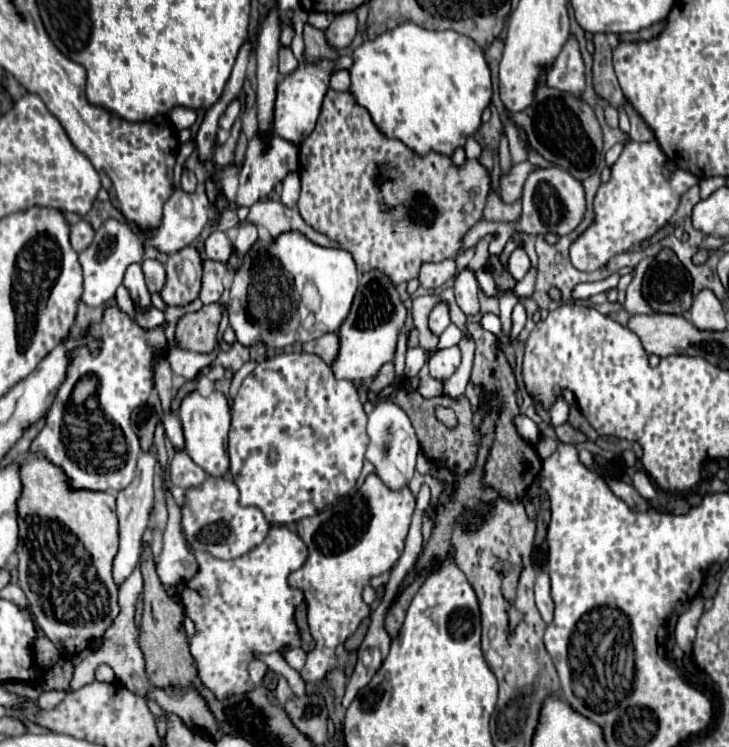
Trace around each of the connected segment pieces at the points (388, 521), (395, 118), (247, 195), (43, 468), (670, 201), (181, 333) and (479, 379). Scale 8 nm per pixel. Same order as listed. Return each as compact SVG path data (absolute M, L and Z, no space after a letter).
M372 473L364 485L344 497L342 503L296 523L298 535L308 547L308 559L298 571L292 571L288 583L304 591L308 627L316 643L306 657L306 665L300 669L304 681L320 681L328 671L340 667L334 649L370 615L370 607L362 601L362 589L372 577L392 569L402 555L414 507L416 499L408 487L390 491L380 477Z
M402 23L372 41L364 41L352 57L354 65L350 69L350 91L356 95L356 101L370 111L372 121L382 133L392 139L400 139L416 153L424 155L432 149L452 155L452 151L462 147L466 137L474 135L480 127L480 115L492 97L492 83L484 53L470 37L456 31L430 31L416 23Z
M272 131L268 133L268 137L262 137L260 133L256 133L248 141L244 163L242 163L240 173L238 173L240 189L236 195L236 203L250 207L252 203L256 203L264 195L268 195L278 183L282 183L282 179L292 171L298 171L298 147L288 143L280 135L274 135Z
M44 457L24 461L20 465L20 479L22 495L16 501L20 529L20 543L16 549L20 587L46 637L60 647L62 655L72 655L72 663L76 665L76 661L86 657L100 641L102 633L112 625L120 611L116 601L118 587L112 581L112 561L118 551L116 497L106 491L72 491L68 479L64 479L64 471Z
M628 141L624 145L618 161L610 167L610 181L598 187L598 193L594 197L592 225L570 245L570 261L576 269L600 269L608 259L642 243L670 221L670 217L678 209L682 193L692 185L698 185L700 179L684 169L676 169L670 173L670 177L666 177L664 163L666 157L656 141Z
M220 303L202 305L200 311L182 315L180 321L176 323L176 333L174 333L176 347L194 353L210 353L212 347L216 347L220 317L222 317Z
M478 322L467 323L468 331L475 332L472 336L476 342L474 353L474 369L472 369L472 381L476 385L484 385L490 393L498 391L506 403L506 411L502 413L498 427L514 427L510 419L520 413L516 403L516 381L512 367L508 365L505 354L498 347L496 336L483 329Z

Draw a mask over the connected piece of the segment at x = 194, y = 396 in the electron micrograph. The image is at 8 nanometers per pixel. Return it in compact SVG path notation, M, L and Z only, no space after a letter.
M192 391L184 397L180 409L178 409L182 431L184 431L184 449L192 457L196 465L200 465L208 475L222 477L228 471L228 453L226 453L226 441L228 441L228 429L230 429L230 407L226 397L220 391L212 391L208 397L200 395L198 391Z

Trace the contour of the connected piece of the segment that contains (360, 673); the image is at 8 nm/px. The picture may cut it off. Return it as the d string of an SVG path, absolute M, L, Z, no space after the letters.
M358 653L358 663L356 663L356 669L352 673L352 677L348 679L348 685L346 685L346 693L344 693L344 707L348 707L352 703L352 699L356 697L356 691L362 689L368 681L372 679L372 671L368 671L360 659L360 653Z

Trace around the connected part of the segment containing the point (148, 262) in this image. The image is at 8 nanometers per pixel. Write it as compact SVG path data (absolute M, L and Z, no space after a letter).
M144 259L142 261L142 271L144 271L144 277L146 277L146 285L148 285L148 291L150 293L158 293L166 281L166 271L164 271L164 265L156 259Z

